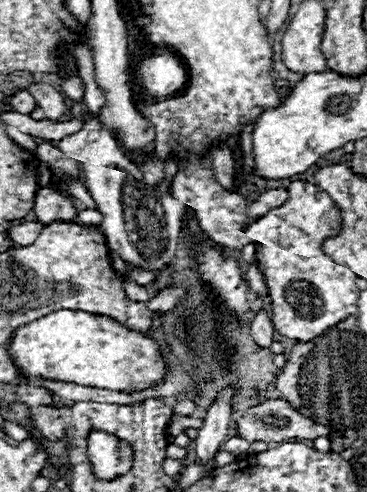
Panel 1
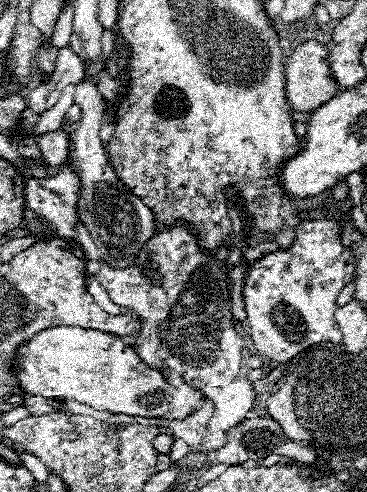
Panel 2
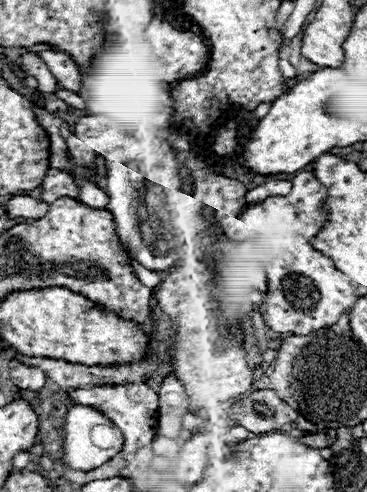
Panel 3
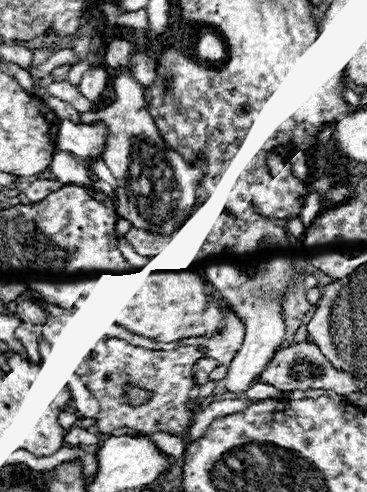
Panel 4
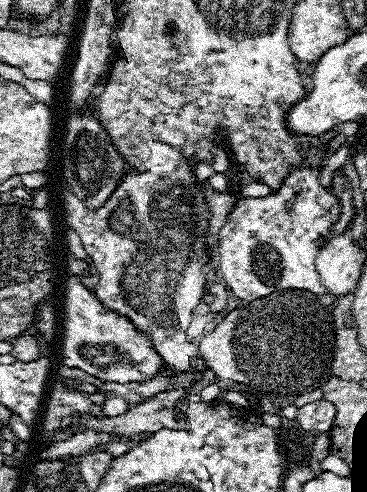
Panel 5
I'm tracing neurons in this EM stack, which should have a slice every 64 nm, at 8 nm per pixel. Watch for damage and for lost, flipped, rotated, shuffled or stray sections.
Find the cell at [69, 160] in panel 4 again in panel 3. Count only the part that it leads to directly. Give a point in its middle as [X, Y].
[57, 184]

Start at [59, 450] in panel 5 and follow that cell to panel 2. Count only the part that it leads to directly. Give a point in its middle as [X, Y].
[158, 484]

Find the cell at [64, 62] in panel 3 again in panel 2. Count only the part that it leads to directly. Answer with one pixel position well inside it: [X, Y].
[55, 145]

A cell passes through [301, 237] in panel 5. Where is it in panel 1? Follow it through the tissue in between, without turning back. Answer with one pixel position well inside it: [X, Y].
[311, 289]

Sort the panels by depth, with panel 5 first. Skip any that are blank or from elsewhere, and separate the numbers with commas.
5, 2, 4, 1, 3

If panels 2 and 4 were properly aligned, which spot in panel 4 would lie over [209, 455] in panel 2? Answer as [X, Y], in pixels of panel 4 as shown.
[242, 380]

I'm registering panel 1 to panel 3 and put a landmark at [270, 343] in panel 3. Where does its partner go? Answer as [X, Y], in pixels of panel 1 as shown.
[279, 351]

